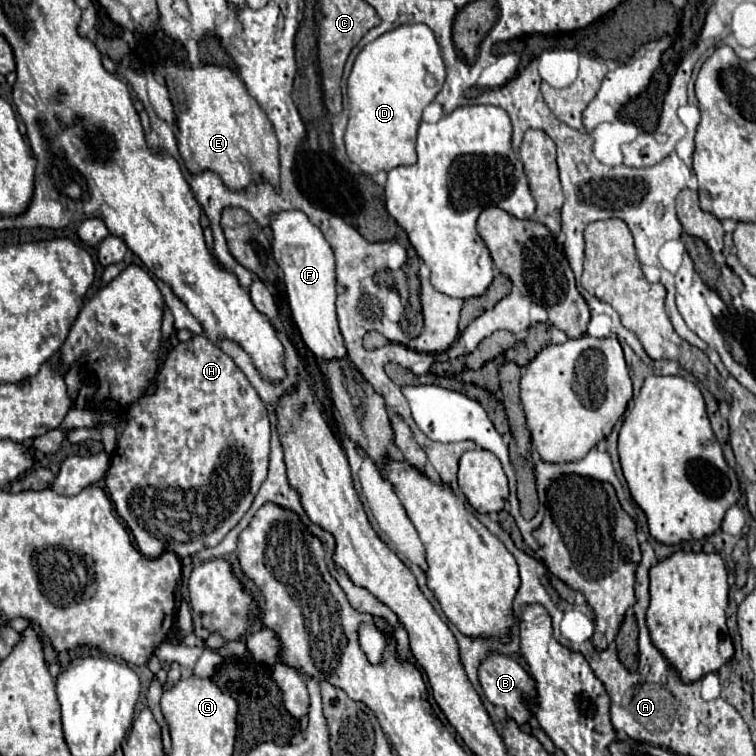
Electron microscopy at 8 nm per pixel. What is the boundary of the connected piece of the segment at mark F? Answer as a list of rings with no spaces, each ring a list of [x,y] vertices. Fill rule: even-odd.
[[[283,211],[271,221],[273,257],[283,271],[289,307],[299,333],[309,351],[323,363],[331,359],[345,359],[347,349],[337,321],[337,283],[335,283],[335,255],[323,233],[307,219],[303,211]]]

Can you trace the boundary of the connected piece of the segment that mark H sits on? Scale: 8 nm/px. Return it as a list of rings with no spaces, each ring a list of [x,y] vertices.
[[[195,335],[191,341],[179,343],[177,347],[173,347],[167,357],[163,359],[157,377],[155,377],[155,389],[153,393],[143,393],[135,403],[131,403],[131,407],[125,413],[127,417],[127,425],[125,431],[121,433],[117,447],[111,455],[111,467],[105,475],[105,485],[107,491],[111,495],[111,501],[115,505],[117,515],[127,523],[127,527],[131,529],[137,547],[143,555],[147,557],[155,557],[161,555],[163,551],[173,551],[177,557],[189,557],[199,553],[203,547],[215,547],[237,523],[239,519],[249,511],[263,479],[267,477],[267,465],[269,465],[269,439],[271,439],[271,425],[269,425],[269,417],[267,417],[267,409],[263,405],[263,401],[259,399],[257,391],[251,387],[251,383],[247,381],[247,377],[243,375],[243,371],[233,363],[233,359],[229,355],[225,355],[215,343],[211,343],[207,337]]]

